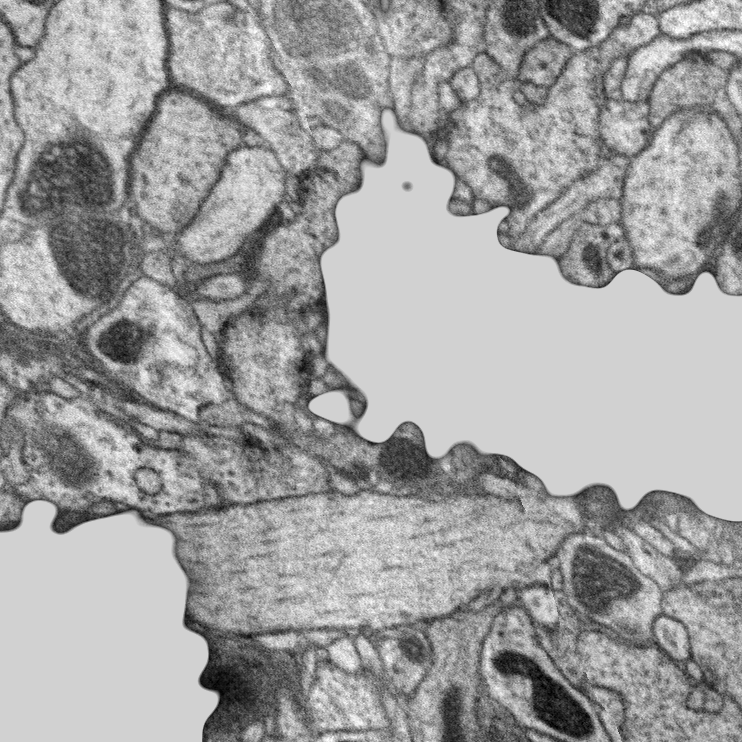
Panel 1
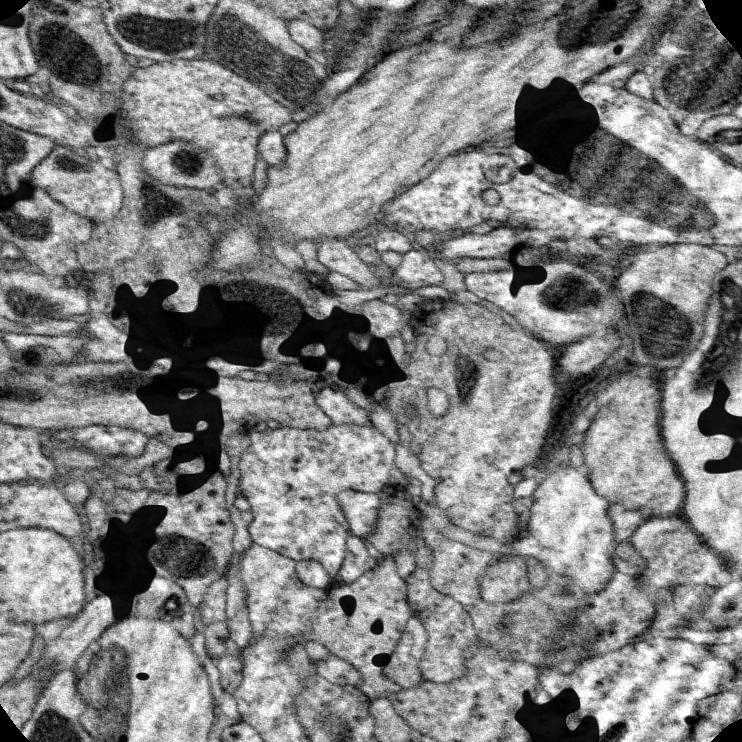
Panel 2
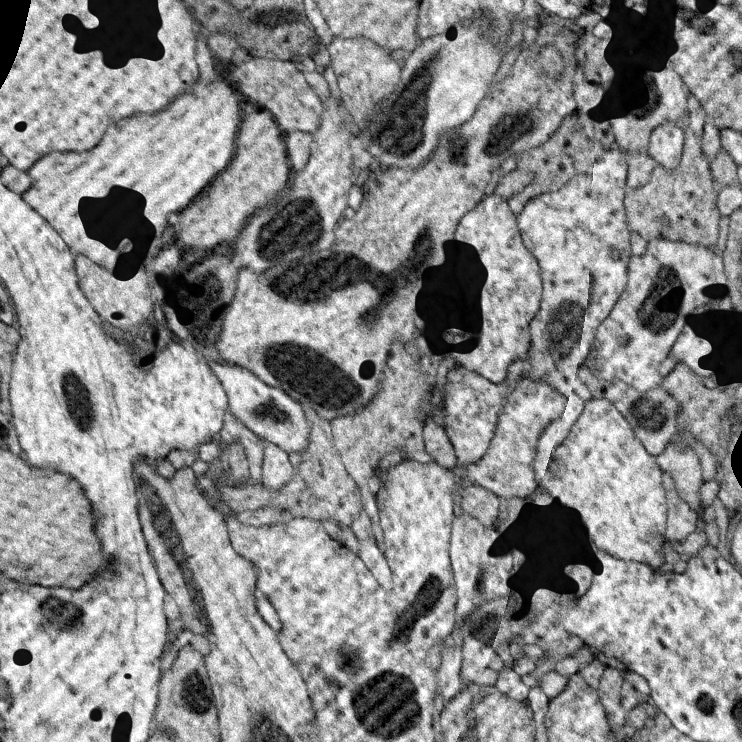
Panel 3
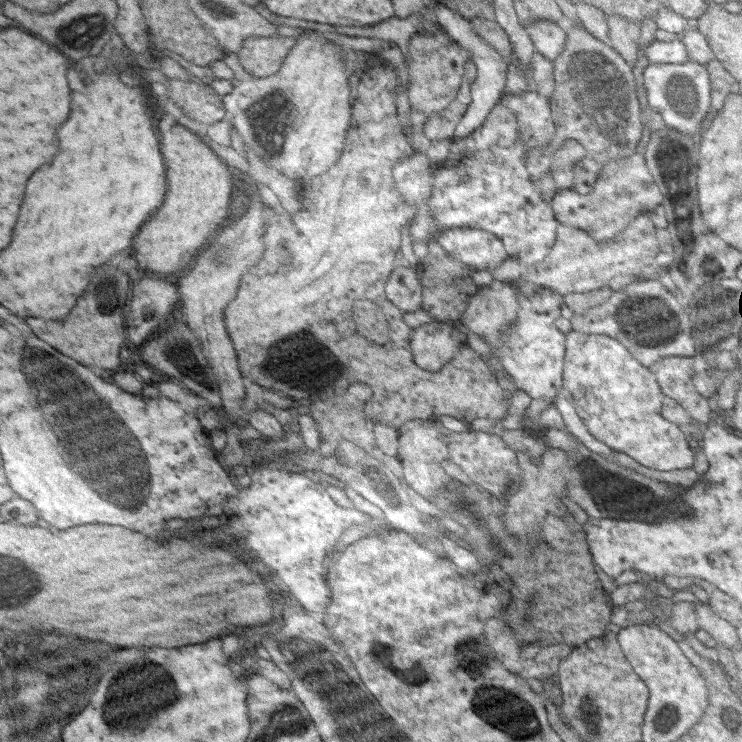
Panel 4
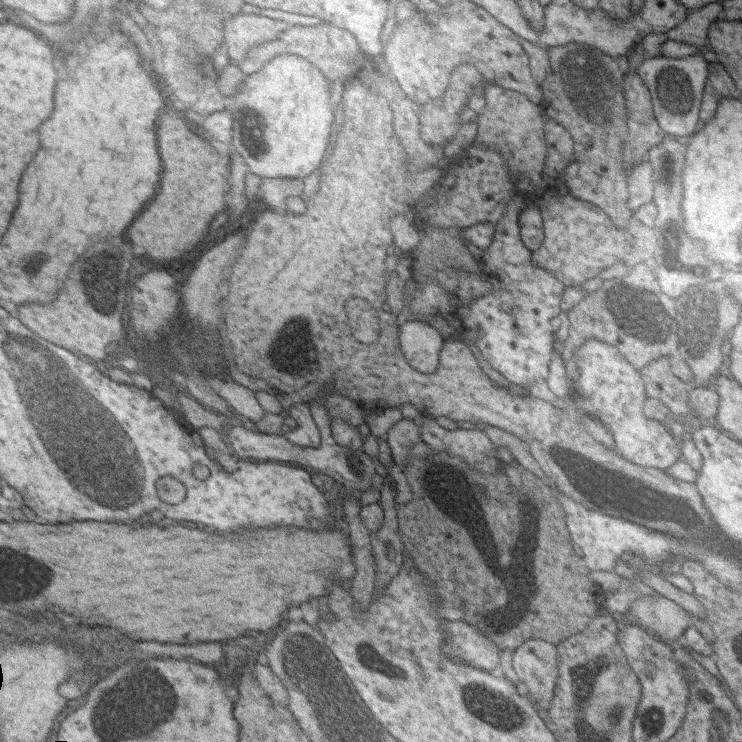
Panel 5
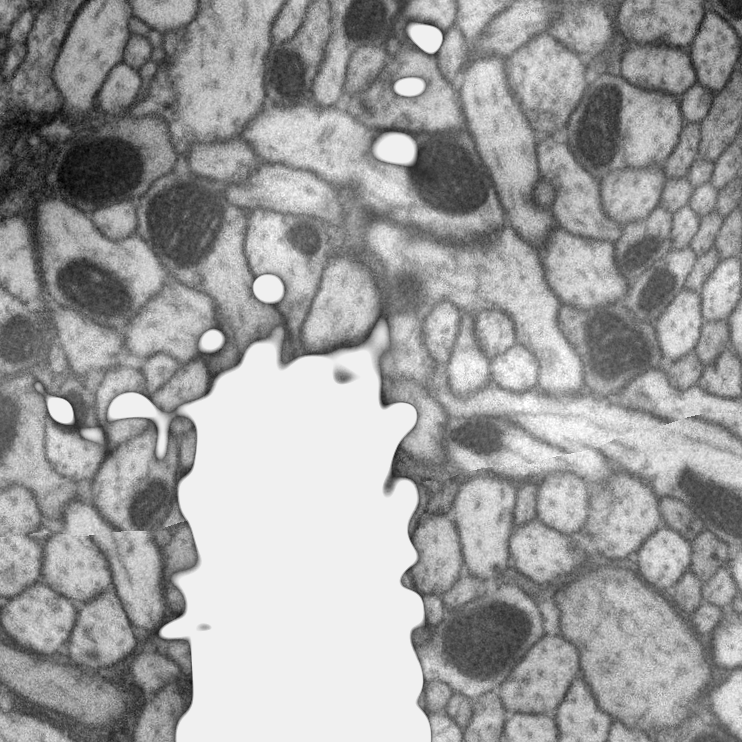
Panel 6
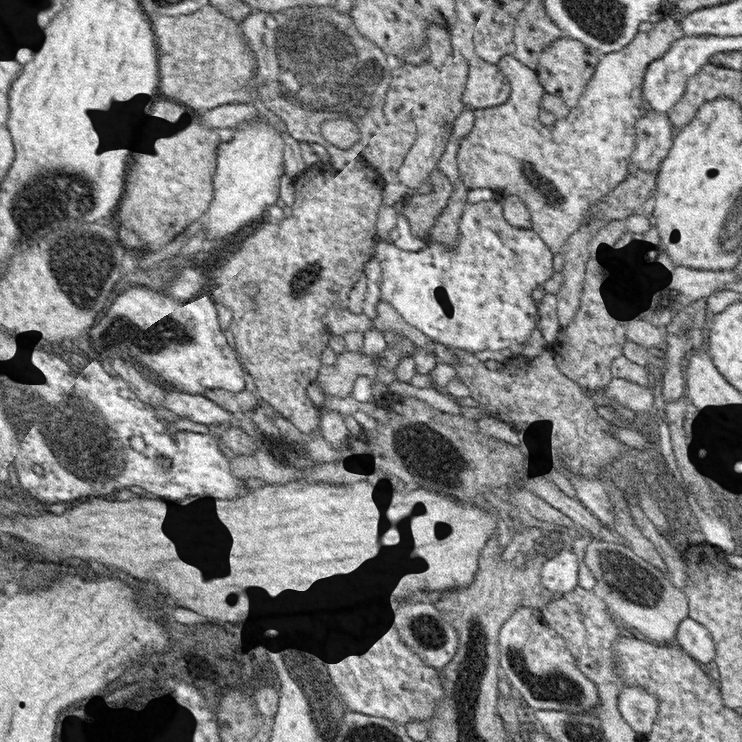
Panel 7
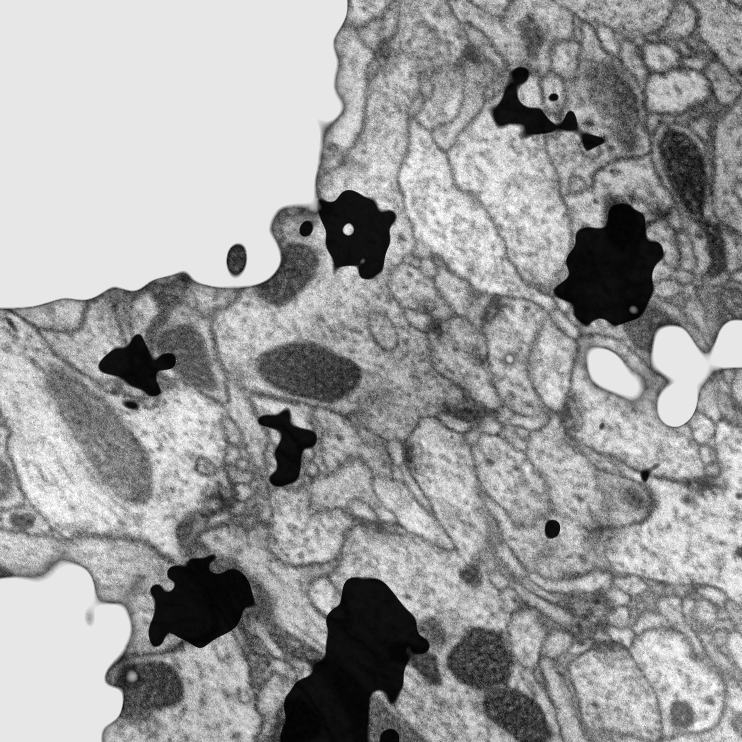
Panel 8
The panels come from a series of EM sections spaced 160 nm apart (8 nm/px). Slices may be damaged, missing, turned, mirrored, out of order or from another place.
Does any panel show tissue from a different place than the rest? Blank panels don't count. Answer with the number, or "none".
6

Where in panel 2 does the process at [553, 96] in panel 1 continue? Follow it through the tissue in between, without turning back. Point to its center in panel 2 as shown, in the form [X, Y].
[360, 622]

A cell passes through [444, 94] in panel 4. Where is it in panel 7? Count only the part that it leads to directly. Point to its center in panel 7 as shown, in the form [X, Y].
[397, 17]

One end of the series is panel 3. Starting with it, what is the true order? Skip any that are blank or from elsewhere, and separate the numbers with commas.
3, 8, 4, 5, 2, 7, 1

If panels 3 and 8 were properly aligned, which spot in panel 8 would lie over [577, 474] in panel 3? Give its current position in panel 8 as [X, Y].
[601, 419]

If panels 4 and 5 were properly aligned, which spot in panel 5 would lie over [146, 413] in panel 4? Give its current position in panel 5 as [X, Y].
[146, 413]

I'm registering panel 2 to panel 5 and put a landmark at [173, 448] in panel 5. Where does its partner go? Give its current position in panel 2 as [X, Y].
[507, 208]

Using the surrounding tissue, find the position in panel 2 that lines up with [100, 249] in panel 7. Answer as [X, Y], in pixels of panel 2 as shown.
[664, 359]

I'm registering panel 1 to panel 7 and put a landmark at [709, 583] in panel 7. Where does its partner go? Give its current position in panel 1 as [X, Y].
[695, 582]

